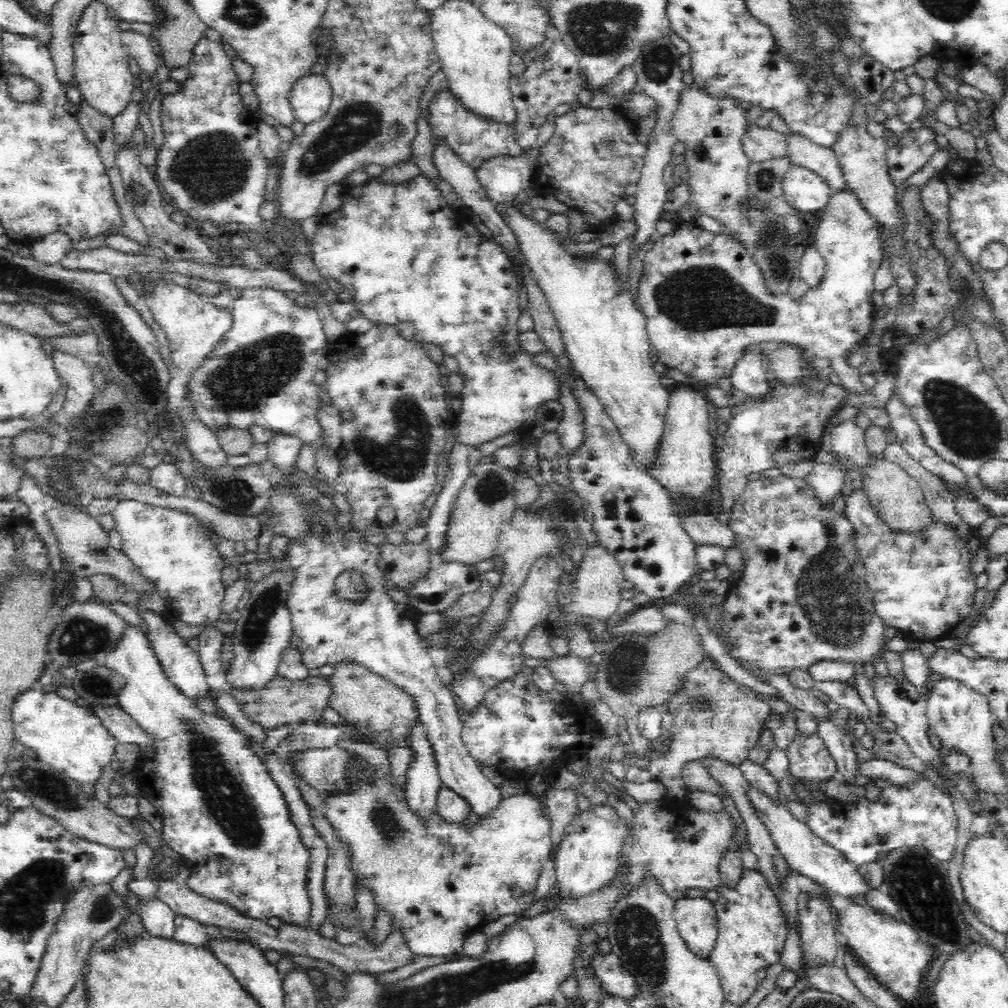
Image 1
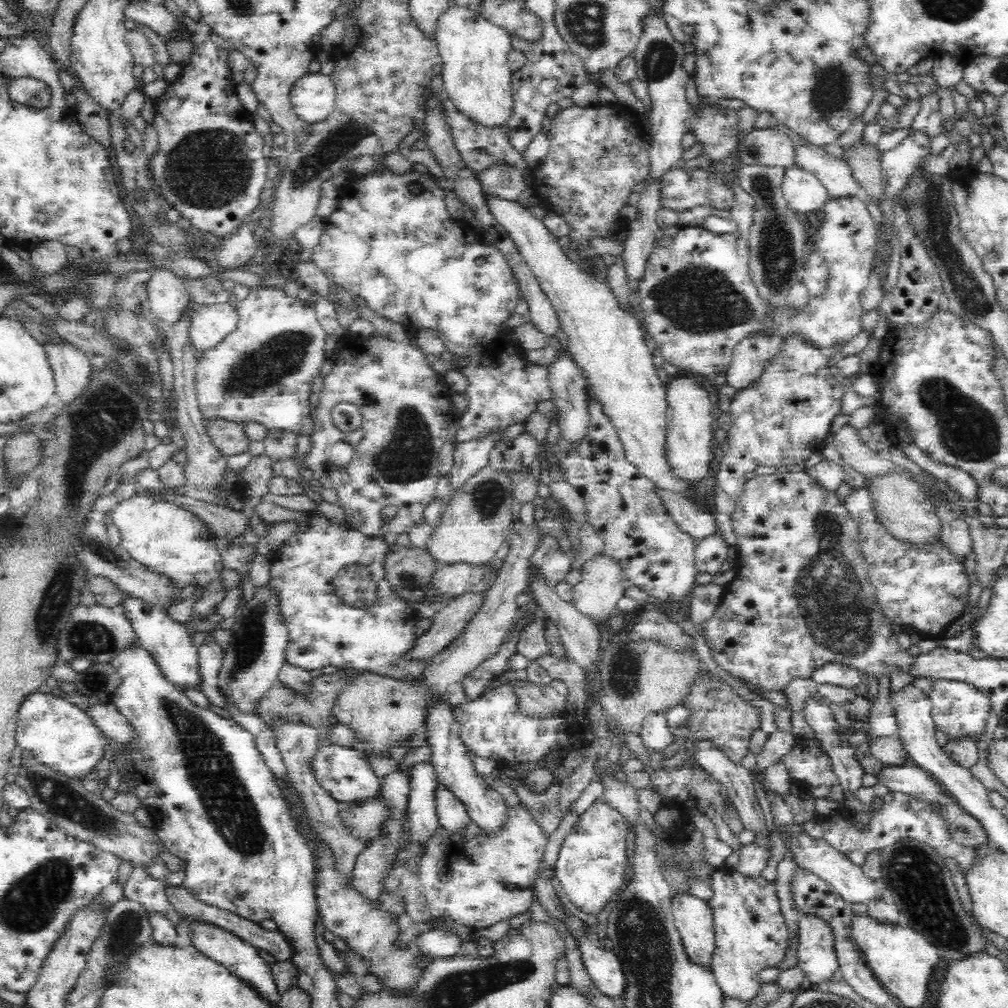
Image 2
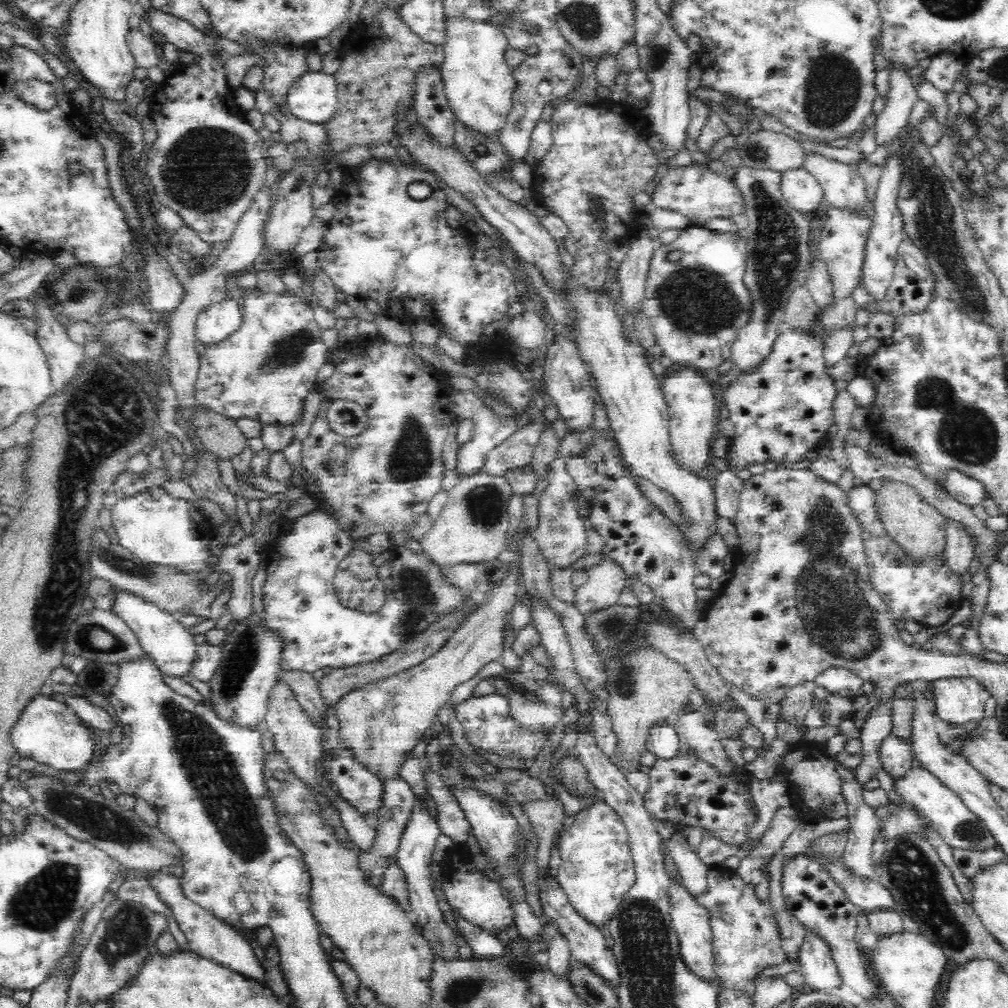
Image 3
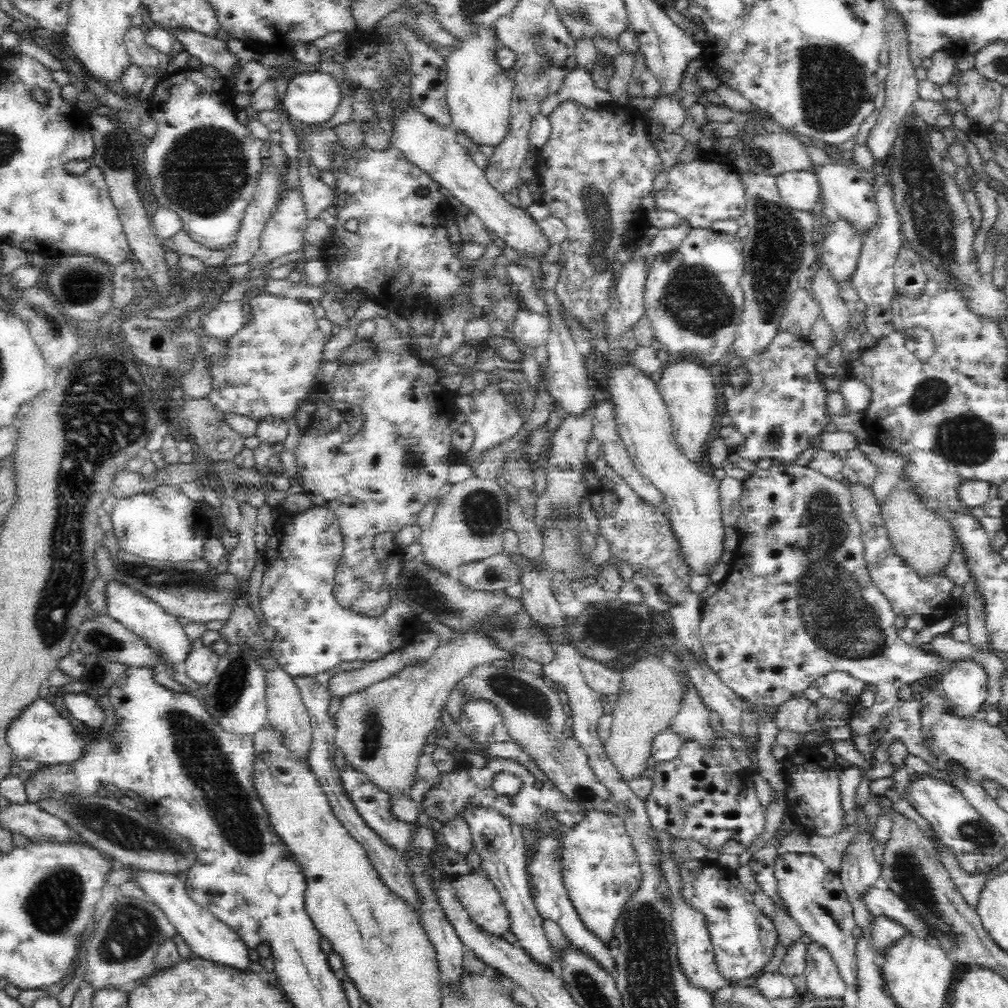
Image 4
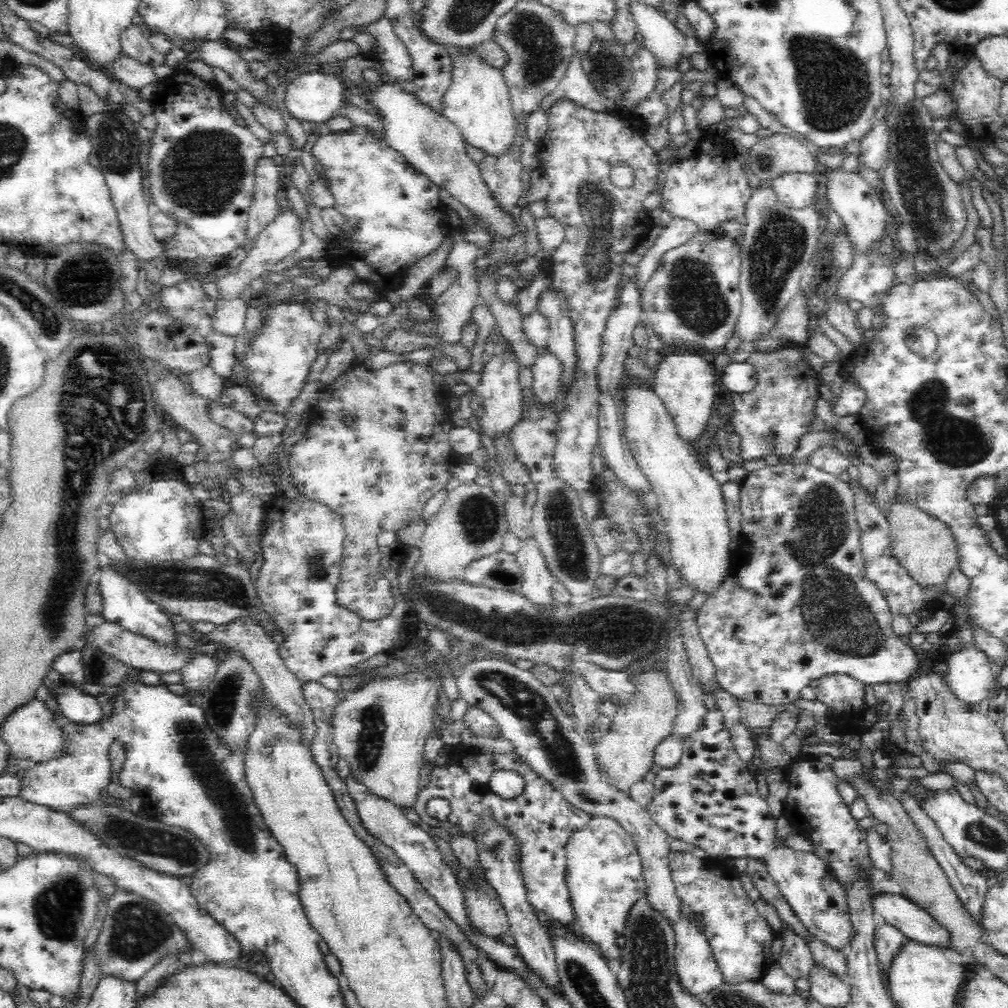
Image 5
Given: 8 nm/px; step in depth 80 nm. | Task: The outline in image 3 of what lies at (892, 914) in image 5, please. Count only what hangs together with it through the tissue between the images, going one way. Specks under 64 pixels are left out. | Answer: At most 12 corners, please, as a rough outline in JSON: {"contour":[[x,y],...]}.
{"contour":[[820,848],[803,850],[806,859],[836,883],[846,898],[866,914],[895,909],[880,882],[858,875],[840,858]]}

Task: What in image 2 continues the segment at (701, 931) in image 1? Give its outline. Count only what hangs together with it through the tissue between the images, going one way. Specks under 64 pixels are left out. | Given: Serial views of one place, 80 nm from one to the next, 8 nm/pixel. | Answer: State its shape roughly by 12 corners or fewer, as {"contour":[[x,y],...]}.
{"contour":[[692,894],[671,909],[690,959],[710,966],[713,910]]}

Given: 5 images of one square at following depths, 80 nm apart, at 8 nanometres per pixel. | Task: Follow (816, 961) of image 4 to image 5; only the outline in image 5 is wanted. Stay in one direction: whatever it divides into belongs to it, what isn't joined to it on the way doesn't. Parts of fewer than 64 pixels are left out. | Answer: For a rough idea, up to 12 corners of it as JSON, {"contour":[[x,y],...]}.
{"contour":[[812,963],[807,979],[814,1003],[851,1001],[850,985],[830,967]]}

